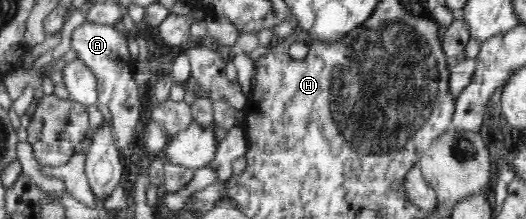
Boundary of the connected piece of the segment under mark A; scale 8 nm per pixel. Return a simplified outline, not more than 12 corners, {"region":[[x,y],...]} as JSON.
{"region":[[85,21],[71,34],[95,75],[115,144],[129,148],[142,102],[127,41]]}

